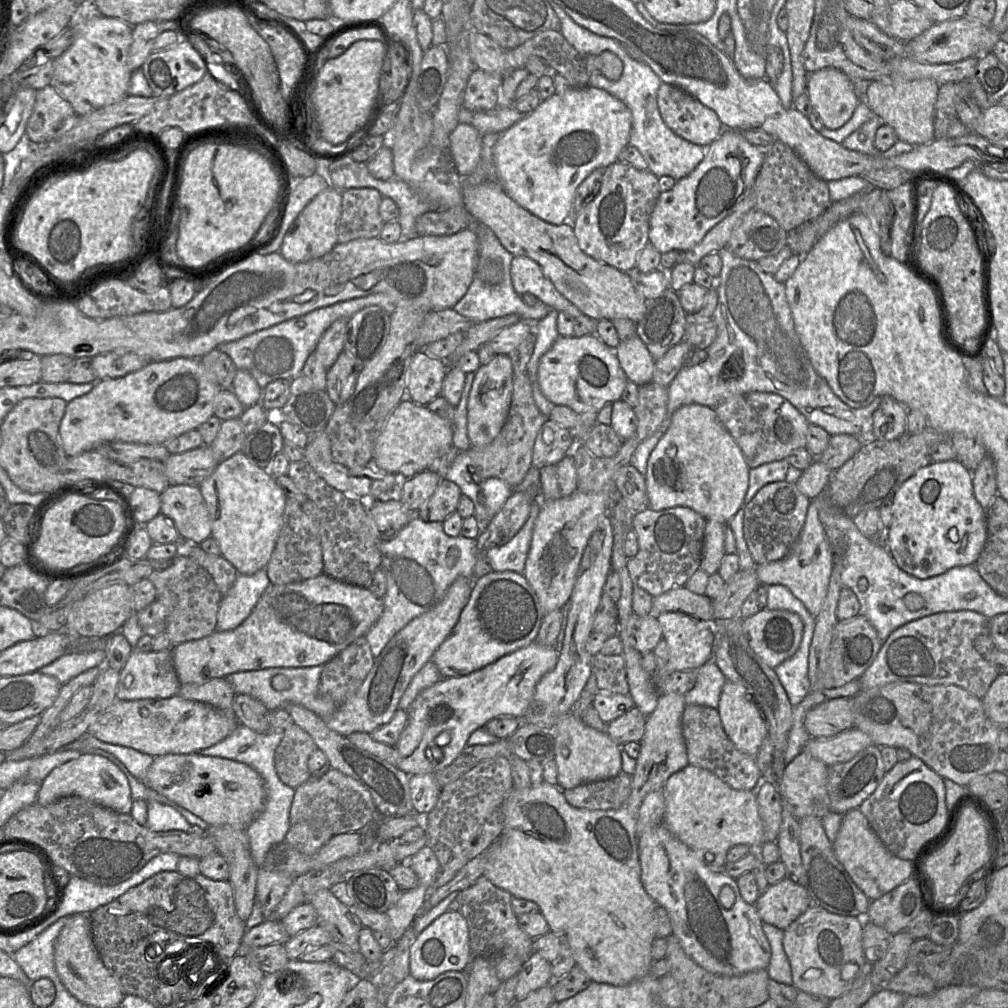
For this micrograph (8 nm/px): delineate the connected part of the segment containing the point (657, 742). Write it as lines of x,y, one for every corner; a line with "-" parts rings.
675,693
660,694
656,709
646,717
644,735
640,743
640,753
636,759
636,769
632,776
632,789
627,802
617,810
588,810
575,808
565,799
563,791
558,786
553,786
543,781
540,785
529,788
513,788
502,805
503,833
487,849
487,864
483,876
492,884
509,892
513,897
522,898
535,902
539,911
548,922
550,931
562,936
570,946
576,966
581,968
585,974
598,983
608,983
614,986
625,986
635,979
649,974
654,962
652,957
652,943
656,938
654,932
653,914
657,903
646,892
641,881
641,865
639,859
638,839
636,824
639,817
640,806
646,795
652,791
663,788
666,781
676,772
689,765
686,743
682,732
682,717
686,706
685,696

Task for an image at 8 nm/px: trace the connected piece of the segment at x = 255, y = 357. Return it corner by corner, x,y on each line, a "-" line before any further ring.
370,294
316,309
239,340
220,344
217,349
232,359
237,370
249,372
263,390
272,381
293,379
300,375
308,356
314,352
319,339
331,324
340,318
350,319
355,313
368,306
379,306
390,315
396,308
388,295

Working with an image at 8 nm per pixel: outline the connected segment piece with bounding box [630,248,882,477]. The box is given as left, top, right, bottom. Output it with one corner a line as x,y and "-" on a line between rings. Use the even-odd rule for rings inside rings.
722,248
717,253
722,260
722,268
719,277
716,279
718,302
712,316
717,326
716,338
706,349
708,356
705,361
697,365
686,365
685,363
671,381
667,387
666,416
654,434
638,445
633,453
630,465
645,477
648,458
652,450
669,428
673,413
681,406
696,403
714,409
726,399
748,392
775,393
786,398
806,417
810,424
824,428
831,436
871,432
873,414
882,402
882,397
876,397
865,407
852,408
833,392
827,381
813,368
795,331
791,308
786,298
785,283
778,282
772,274
764,272
757,261
742,259
731,253
727,248
-
729,361
734,362
736,373
731,377
718,377
724,376

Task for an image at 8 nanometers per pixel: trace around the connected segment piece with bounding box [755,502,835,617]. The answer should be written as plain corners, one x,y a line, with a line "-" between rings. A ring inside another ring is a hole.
811,502
800,536
783,559
755,566
761,585
783,585
798,598
813,617
817,617
823,607
835,563
832,547
819,519
818,510

